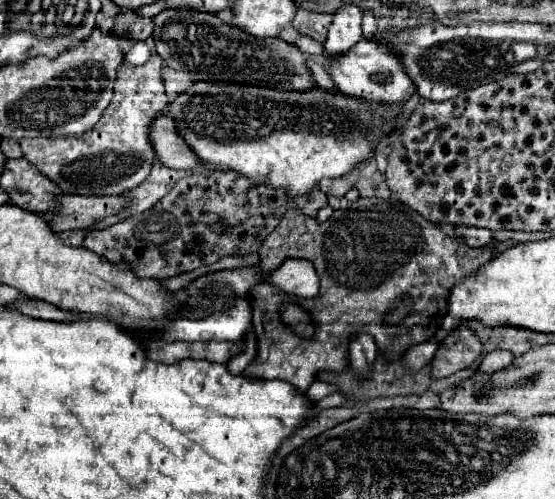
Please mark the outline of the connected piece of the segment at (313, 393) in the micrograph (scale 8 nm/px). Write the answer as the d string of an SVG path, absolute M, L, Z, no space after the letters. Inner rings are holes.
M318 378L310 385L306 392L306 396L312 402L321 400L323 397L335 393L337 391L335 385L320 381Z

